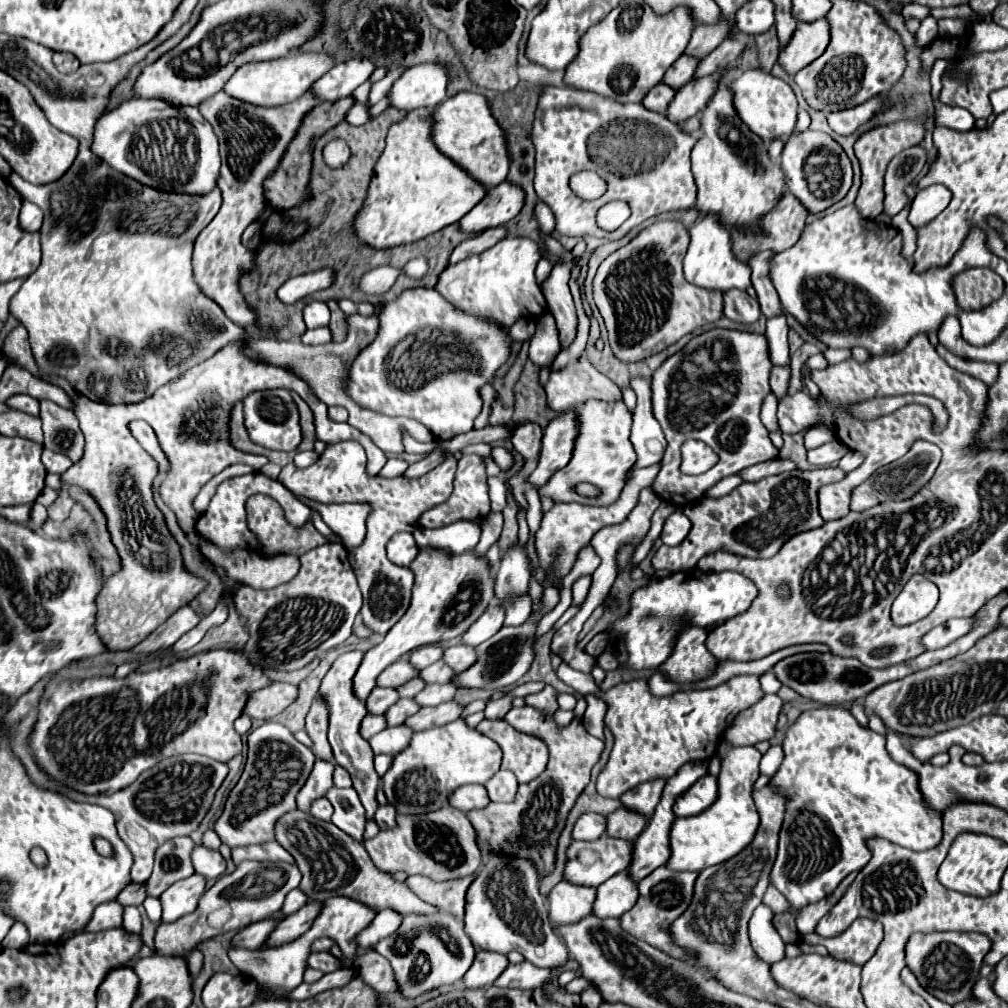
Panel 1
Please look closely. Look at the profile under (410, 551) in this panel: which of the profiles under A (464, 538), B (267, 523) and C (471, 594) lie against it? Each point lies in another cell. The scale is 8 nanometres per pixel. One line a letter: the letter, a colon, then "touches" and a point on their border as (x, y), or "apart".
A: touches (415, 540)
B: apart
C: touches (414, 557)

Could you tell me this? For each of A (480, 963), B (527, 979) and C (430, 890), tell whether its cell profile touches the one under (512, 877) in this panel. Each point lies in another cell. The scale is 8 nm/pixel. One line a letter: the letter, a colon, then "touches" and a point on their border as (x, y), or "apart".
A: touches (491, 951)
B: touches (536, 965)
C: touches (466, 895)

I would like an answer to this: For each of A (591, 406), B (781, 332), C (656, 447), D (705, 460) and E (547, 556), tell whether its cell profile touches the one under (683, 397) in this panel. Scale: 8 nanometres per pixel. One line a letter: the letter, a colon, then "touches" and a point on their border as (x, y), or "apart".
A: apart
B: touches (768, 349)
C: touches (657, 421)
D: touches (707, 445)
E: touches (657, 474)

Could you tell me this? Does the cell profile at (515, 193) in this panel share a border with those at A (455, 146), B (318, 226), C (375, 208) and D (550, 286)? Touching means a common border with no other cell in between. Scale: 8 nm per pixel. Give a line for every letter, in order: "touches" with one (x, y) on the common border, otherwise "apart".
A: touches (497, 184)
B: touches (464, 231)
C: touches (473, 206)
D: apart

